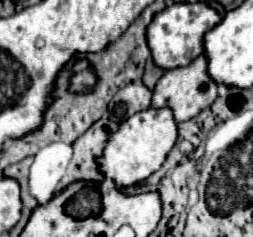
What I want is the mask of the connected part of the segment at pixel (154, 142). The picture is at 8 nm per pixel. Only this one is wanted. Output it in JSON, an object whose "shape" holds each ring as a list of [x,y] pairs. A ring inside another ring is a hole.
{"shape":[[[150,107],[146,111],[140,111],[134,117],[128,117],[128,121],[122,121],[120,129],[110,137],[108,145],[100,153],[100,161],[102,161],[100,169],[106,175],[106,179],[114,181],[116,185],[124,185],[124,187],[136,185],[162,167],[166,155],[176,143],[176,137],[178,137],[178,125],[172,109]]]}

